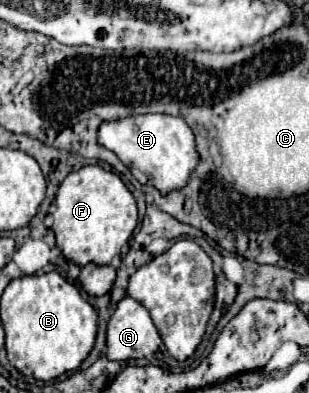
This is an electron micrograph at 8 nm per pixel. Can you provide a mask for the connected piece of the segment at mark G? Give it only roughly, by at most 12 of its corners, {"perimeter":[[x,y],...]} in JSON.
{"perimeter":[[121,299],[107,323],[111,361],[149,359],[161,337],[147,309]]}

